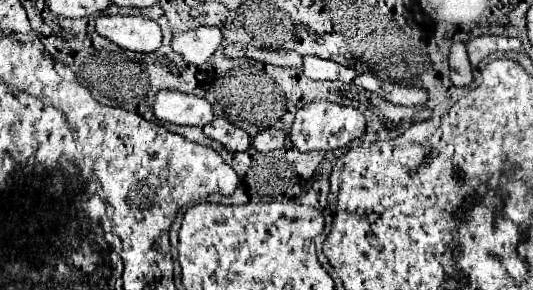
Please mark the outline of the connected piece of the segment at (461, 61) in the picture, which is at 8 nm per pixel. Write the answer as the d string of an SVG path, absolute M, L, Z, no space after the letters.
M456 42L450 48L450 74L456 86L468 86L472 82L472 64L468 60L468 50L464 42Z

